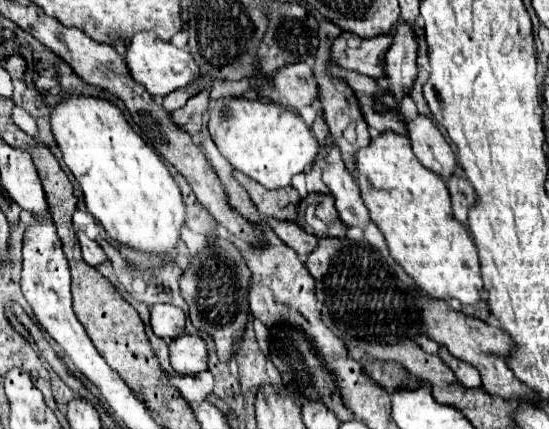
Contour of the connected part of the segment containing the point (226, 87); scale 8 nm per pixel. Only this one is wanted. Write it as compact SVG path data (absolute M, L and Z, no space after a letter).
M248 78L238 81L216 79L212 84L212 98L220 96L242 96L250 88Z

